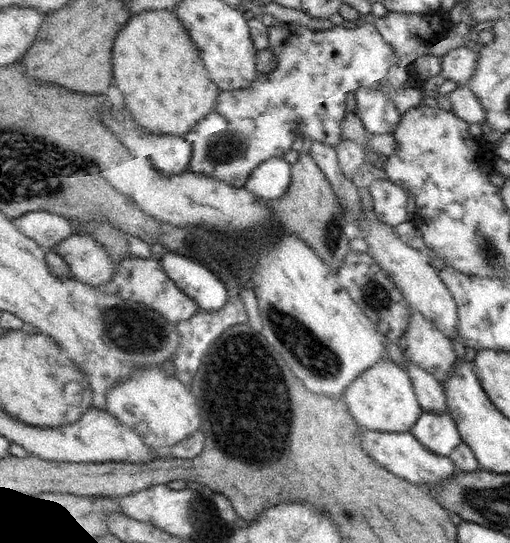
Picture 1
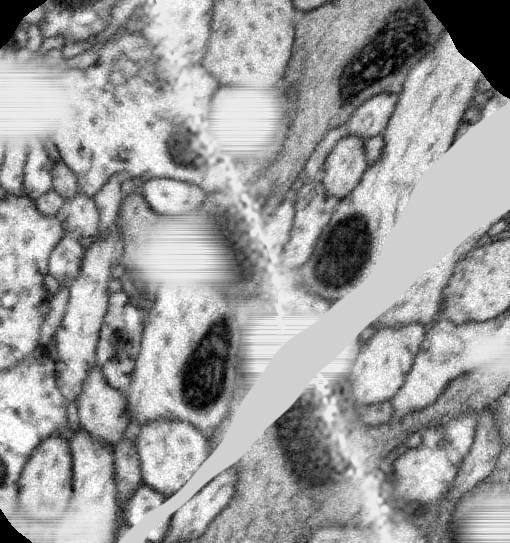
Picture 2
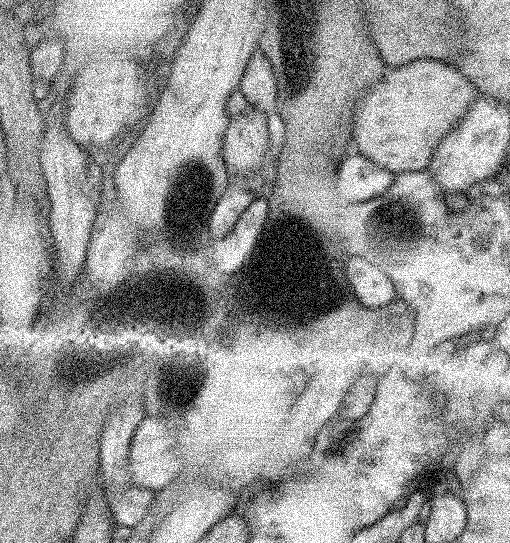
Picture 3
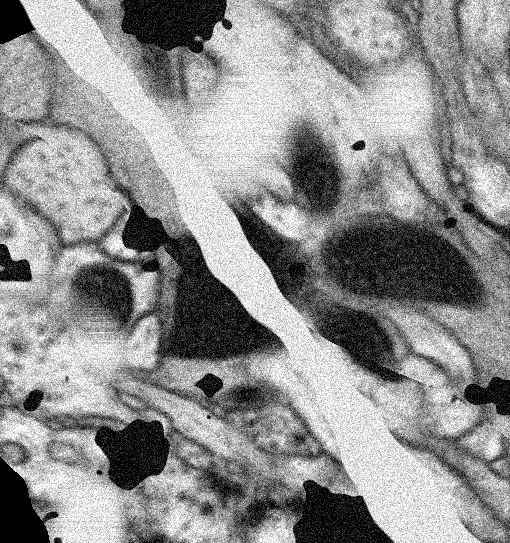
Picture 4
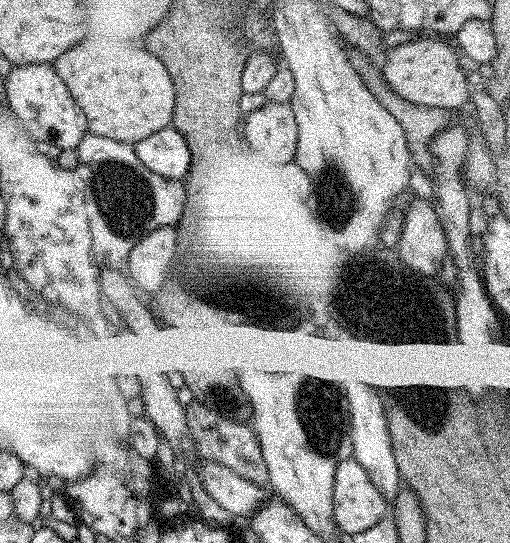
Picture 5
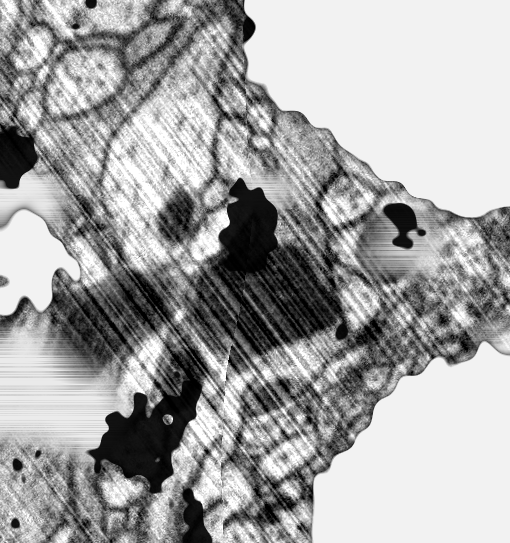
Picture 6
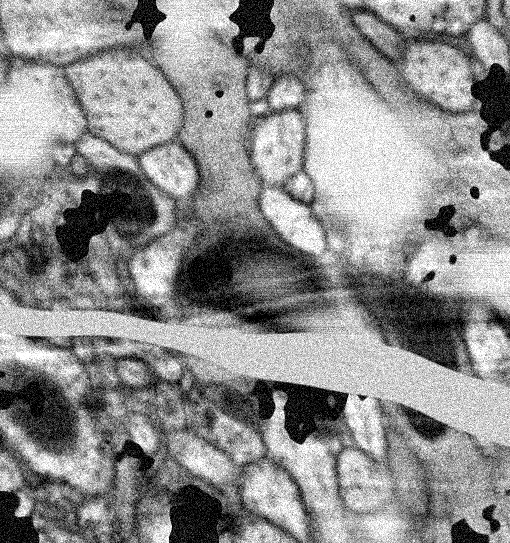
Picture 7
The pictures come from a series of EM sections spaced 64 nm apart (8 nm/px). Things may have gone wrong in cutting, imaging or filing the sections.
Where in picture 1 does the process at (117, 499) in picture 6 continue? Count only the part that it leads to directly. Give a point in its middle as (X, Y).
(438, 431)

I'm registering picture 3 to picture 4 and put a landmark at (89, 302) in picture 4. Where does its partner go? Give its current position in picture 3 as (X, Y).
(408, 226)

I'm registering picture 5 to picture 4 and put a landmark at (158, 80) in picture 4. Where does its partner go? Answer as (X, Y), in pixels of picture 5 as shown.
(223, 50)

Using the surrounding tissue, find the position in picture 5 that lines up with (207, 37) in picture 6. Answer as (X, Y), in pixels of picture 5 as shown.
(309, 33)

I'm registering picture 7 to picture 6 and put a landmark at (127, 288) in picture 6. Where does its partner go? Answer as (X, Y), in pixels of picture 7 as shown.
(386, 280)

